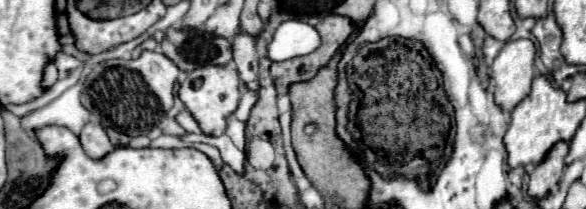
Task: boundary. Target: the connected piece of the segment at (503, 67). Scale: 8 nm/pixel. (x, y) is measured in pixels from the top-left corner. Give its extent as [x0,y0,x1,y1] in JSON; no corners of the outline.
[491,39,535,111]

